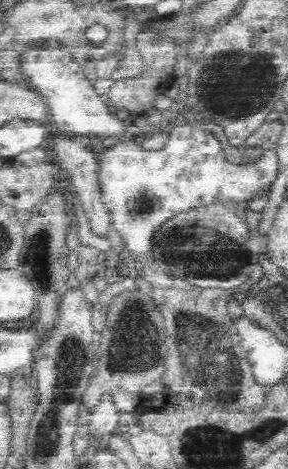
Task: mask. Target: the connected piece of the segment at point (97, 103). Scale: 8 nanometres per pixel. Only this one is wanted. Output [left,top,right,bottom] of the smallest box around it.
[24,50,133,142]

